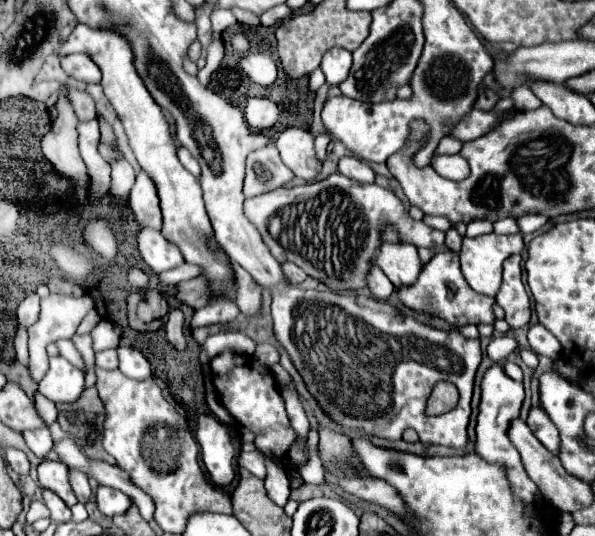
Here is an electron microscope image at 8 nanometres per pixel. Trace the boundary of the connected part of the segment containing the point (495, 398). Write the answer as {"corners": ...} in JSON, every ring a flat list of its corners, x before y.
{"corners":[[500,364,492,366,482,380,482,402,480,402,480,414,478,414,478,424,476,424,476,454,482,456,488,462,502,462,508,468,508,478,510,484,516,492,516,496,530,506,538,508,540,502,540,492,536,488,536,484,528,478,526,470,522,468,520,462,520,452,516,450,516,446,510,442,508,438,508,428,512,424,512,420,516,420,520,416,520,406,524,400,525,391,522,384,514,382,512,378,508,378,502,370]]}

